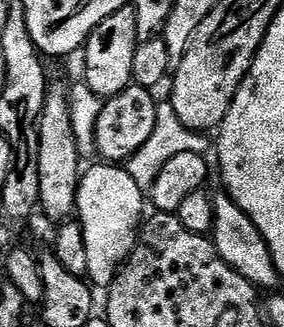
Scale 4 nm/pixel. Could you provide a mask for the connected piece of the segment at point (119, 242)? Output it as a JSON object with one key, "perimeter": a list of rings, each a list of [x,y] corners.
{"perimeter":[[[114,162],[97,163],[81,173],[76,220],[84,230],[84,246],[88,246],[89,279],[95,289],[106,290],[118,277],[118,269],[138,247],[138,234],[144,220],[144,190],[125,167]]]}

